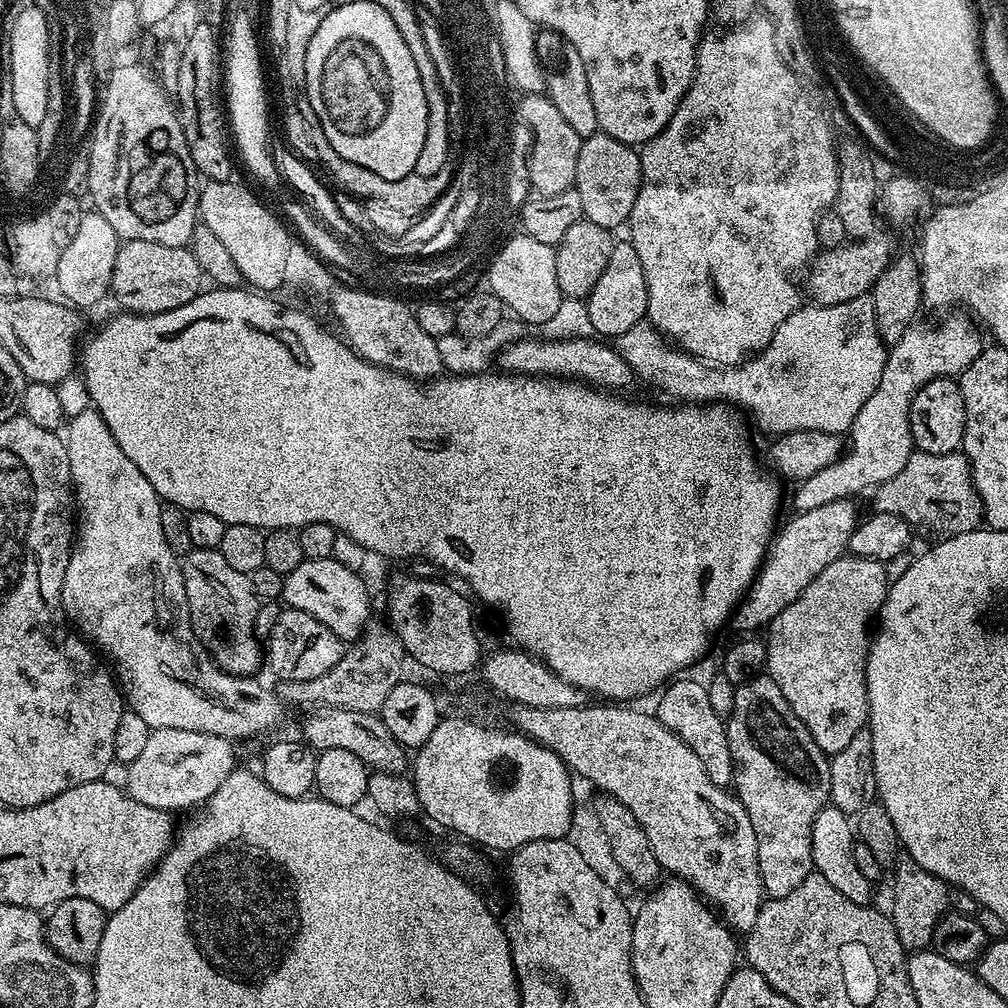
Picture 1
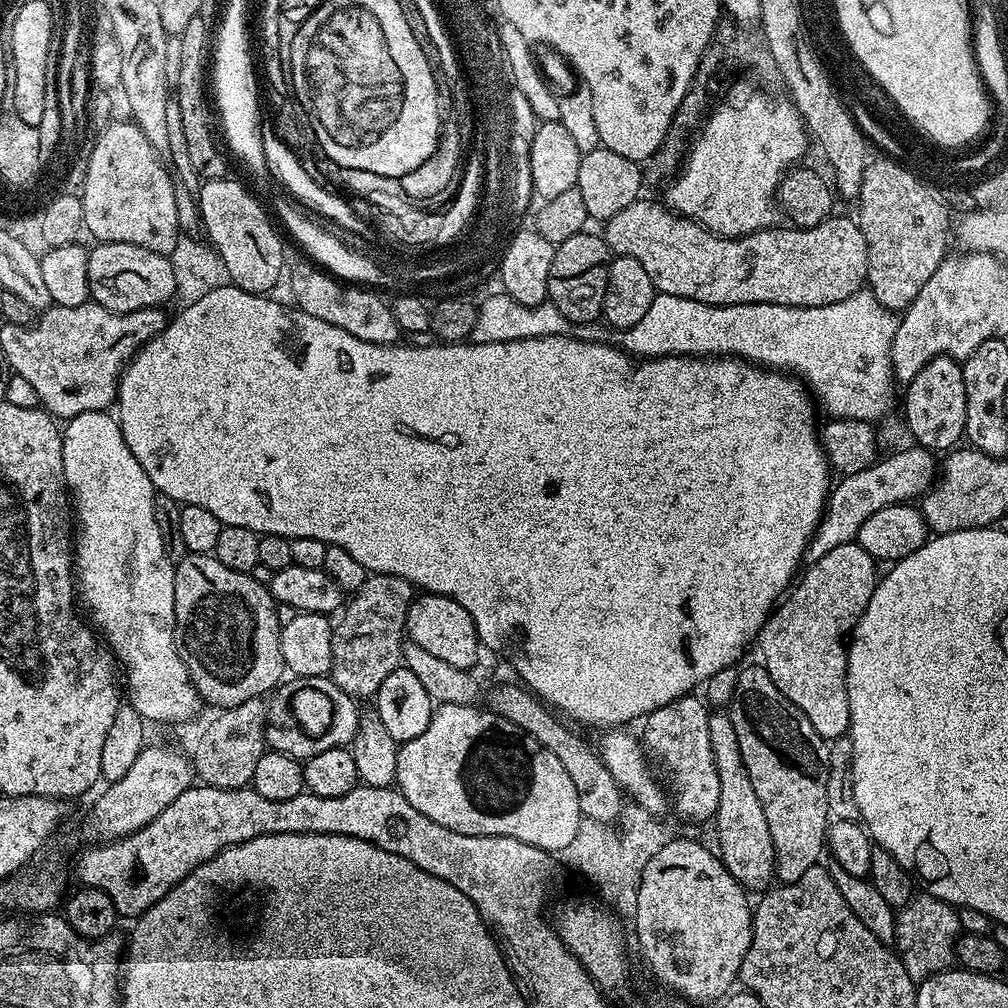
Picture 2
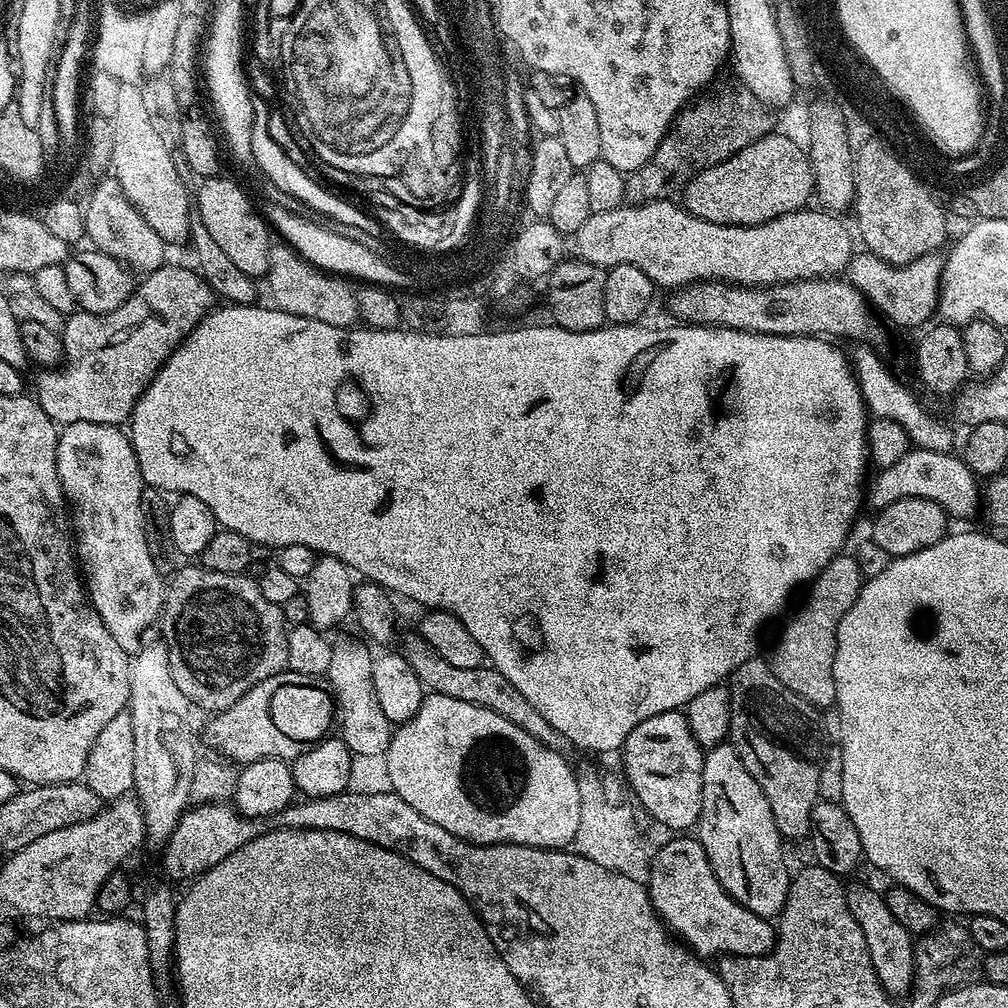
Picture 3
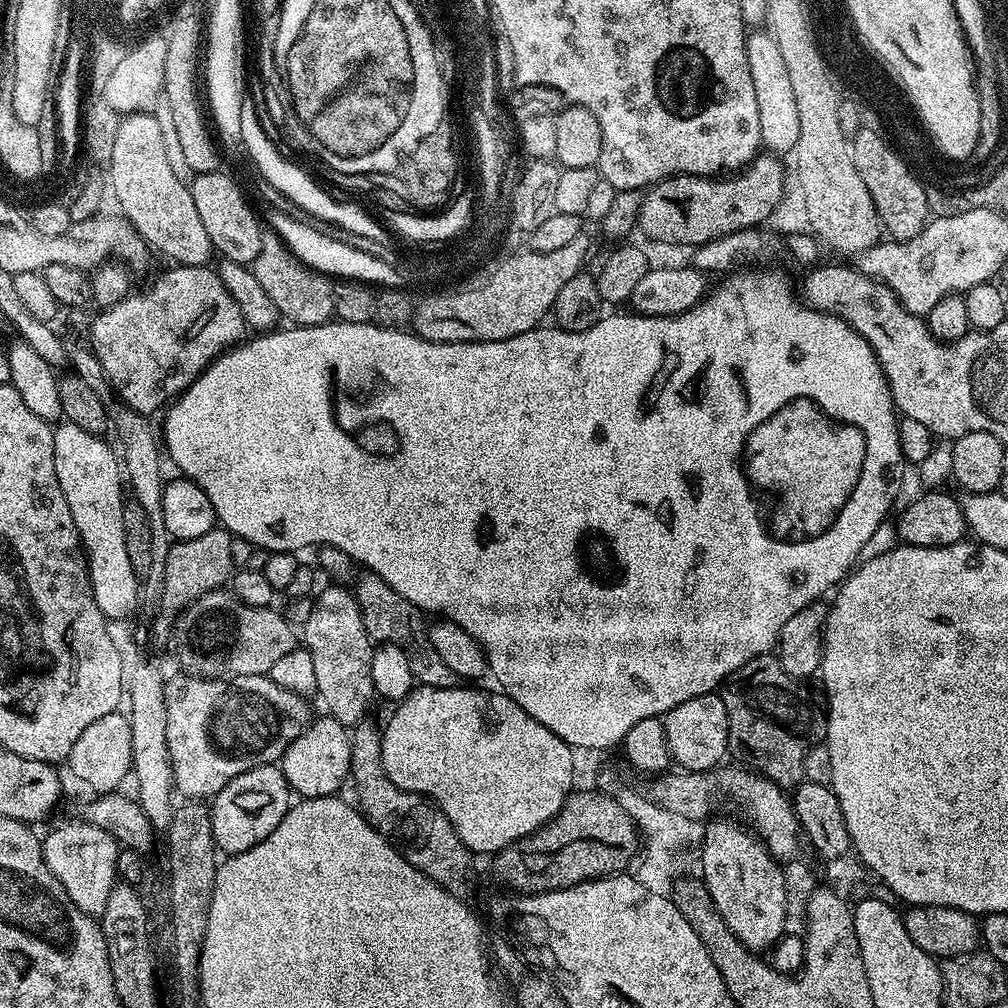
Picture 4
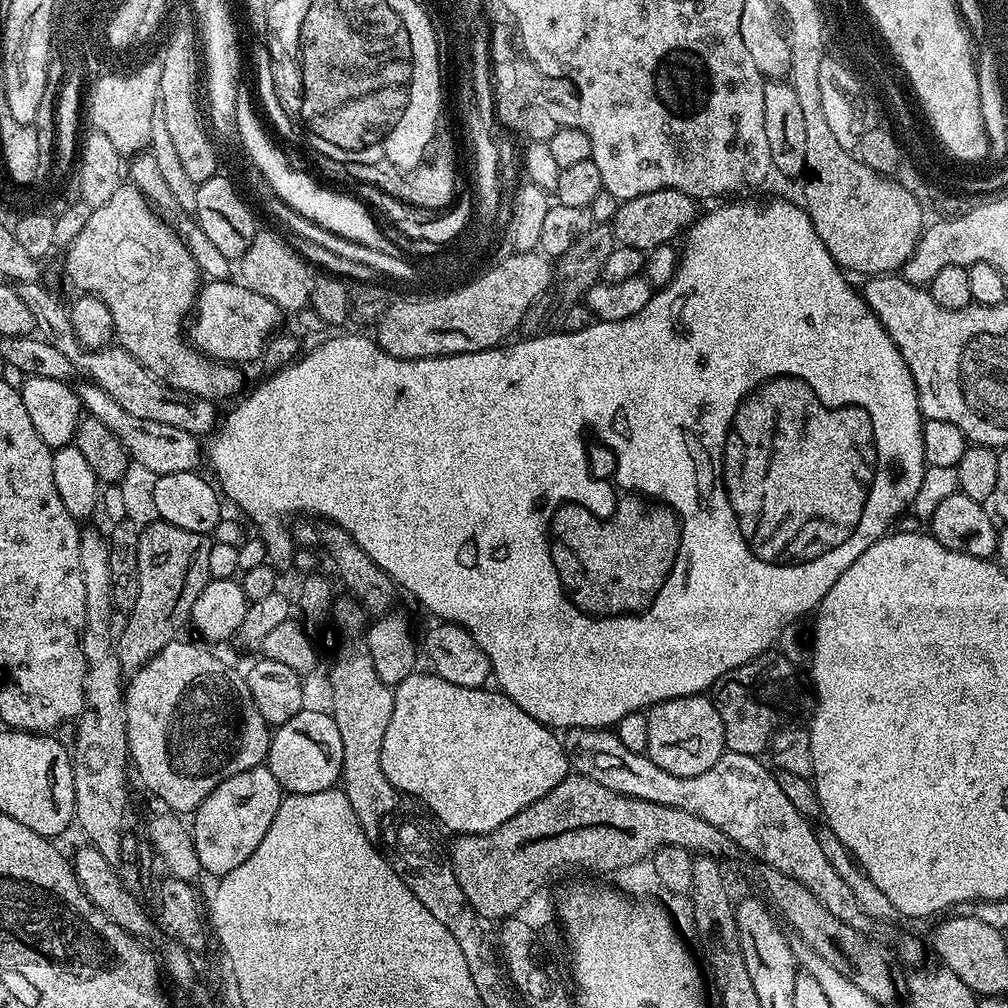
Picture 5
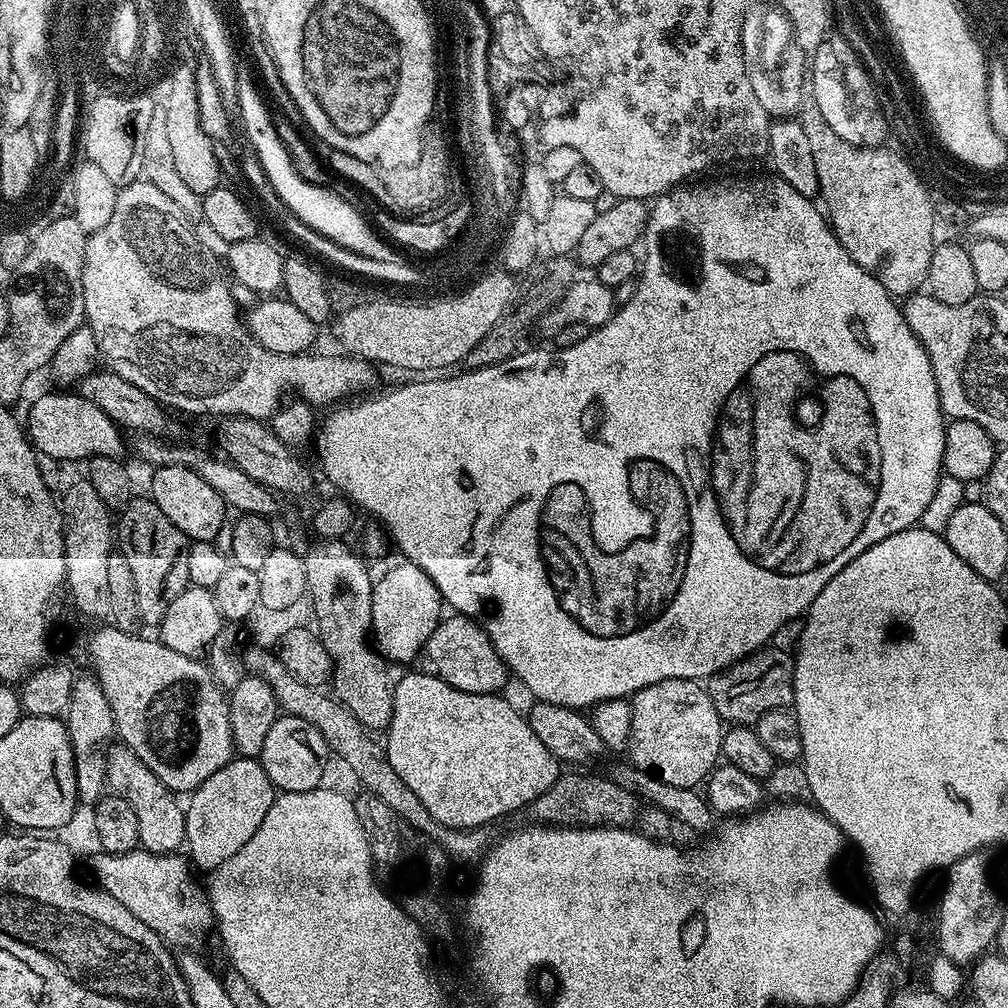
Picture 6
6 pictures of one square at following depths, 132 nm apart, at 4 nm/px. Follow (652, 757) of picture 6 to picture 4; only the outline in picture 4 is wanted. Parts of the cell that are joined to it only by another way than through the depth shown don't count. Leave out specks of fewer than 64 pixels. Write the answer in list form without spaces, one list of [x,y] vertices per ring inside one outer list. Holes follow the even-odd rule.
[[[719,694],[690,698],[690,702],[682,702],[682,706],[674,706],[674,710],[670,710],[662,719],[672,760],[680,763],[677,765],[683,771],[713,771],[721,763],[719,760],[729,755],[726,706]]]

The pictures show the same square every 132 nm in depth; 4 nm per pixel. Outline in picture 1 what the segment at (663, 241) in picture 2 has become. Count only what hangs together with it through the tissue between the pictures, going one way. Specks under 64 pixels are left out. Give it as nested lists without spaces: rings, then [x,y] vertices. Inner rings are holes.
[[[873,234],[864,239],[853,239],[836,248],[823,249],[810,265],[806,276],[806,292],[813,296],[817,305],[850,302],[852,296],[871,293],[876,280],[887,270],[894,259],[892,240],[888,236]]]

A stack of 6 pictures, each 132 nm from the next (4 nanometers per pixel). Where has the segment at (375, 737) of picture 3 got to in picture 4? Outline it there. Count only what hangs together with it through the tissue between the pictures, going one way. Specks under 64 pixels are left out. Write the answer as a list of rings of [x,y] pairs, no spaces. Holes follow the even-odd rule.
[[[330,584],[322,590],[313,599],[310,616],[302,625],[302,642],[313,659],[316,692],[326,704],[327,713],[352,728],[367,717],[365,714],[376,698],[370,677],[374,646],[366,634],[355,593],[340,584]]]

